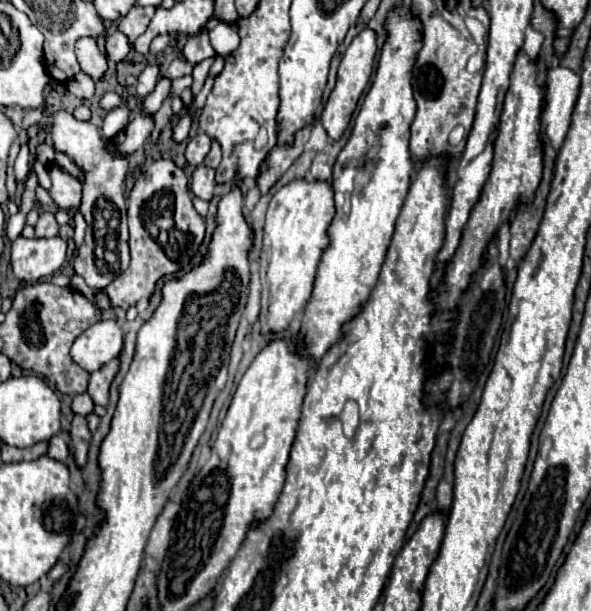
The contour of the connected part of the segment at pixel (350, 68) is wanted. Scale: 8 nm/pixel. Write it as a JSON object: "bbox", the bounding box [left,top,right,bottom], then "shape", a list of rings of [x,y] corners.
{"bbox":[319,28,377,140],"shape":[[[365,28],[361,30],[353,42],[349,44],[349,48],[345,50],[343,58],[341,58],[341,64],[339,64],[339,70],[337,70],[337,82],[335,82],[335,88],[331,90],[323,110],[321,110],[321,116],[319,116],[319,122],[323,124],[323,128],[327,130],[329,138],[333,140],[339,140],[345,132],[345,128],[349,126],[349,120],[355,112],[355,106],[363,94],[363,90],[367,88],[369,84],[369,78],[371,78],[371,72],[373,72],[373,58],[375,58],[375,52],[377,52],[377,42],[375,42],[375,32]]]}

